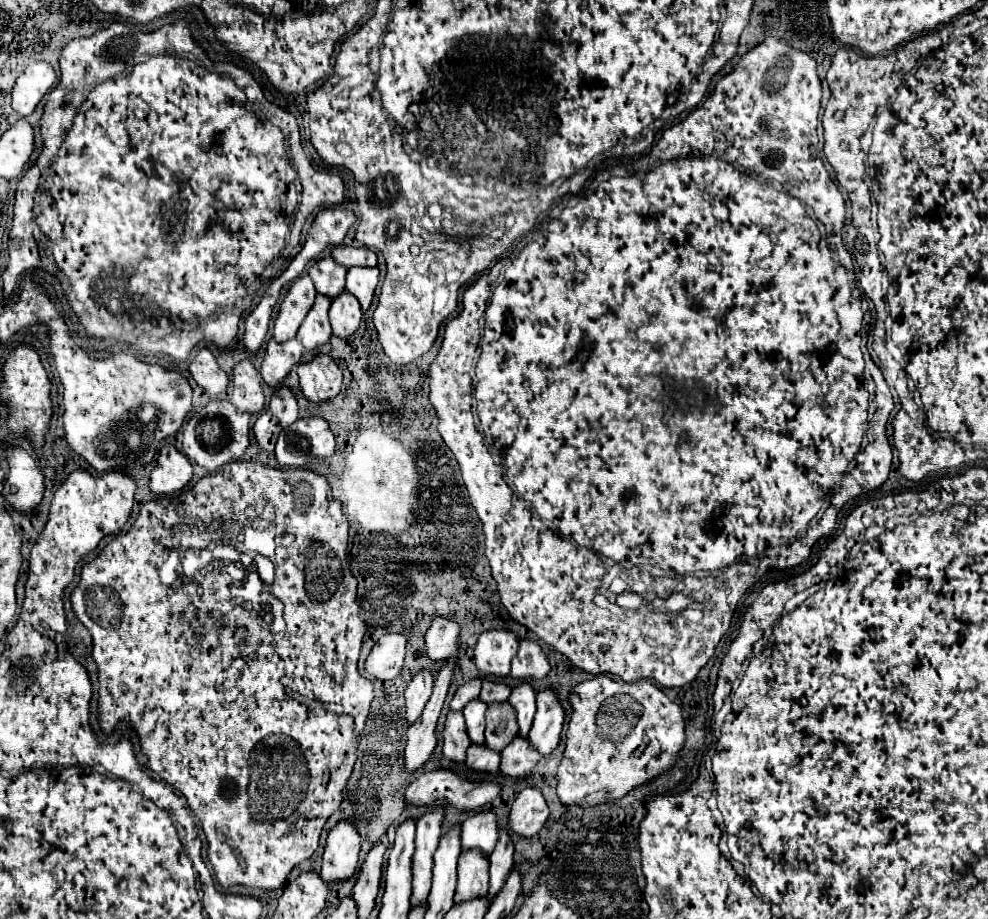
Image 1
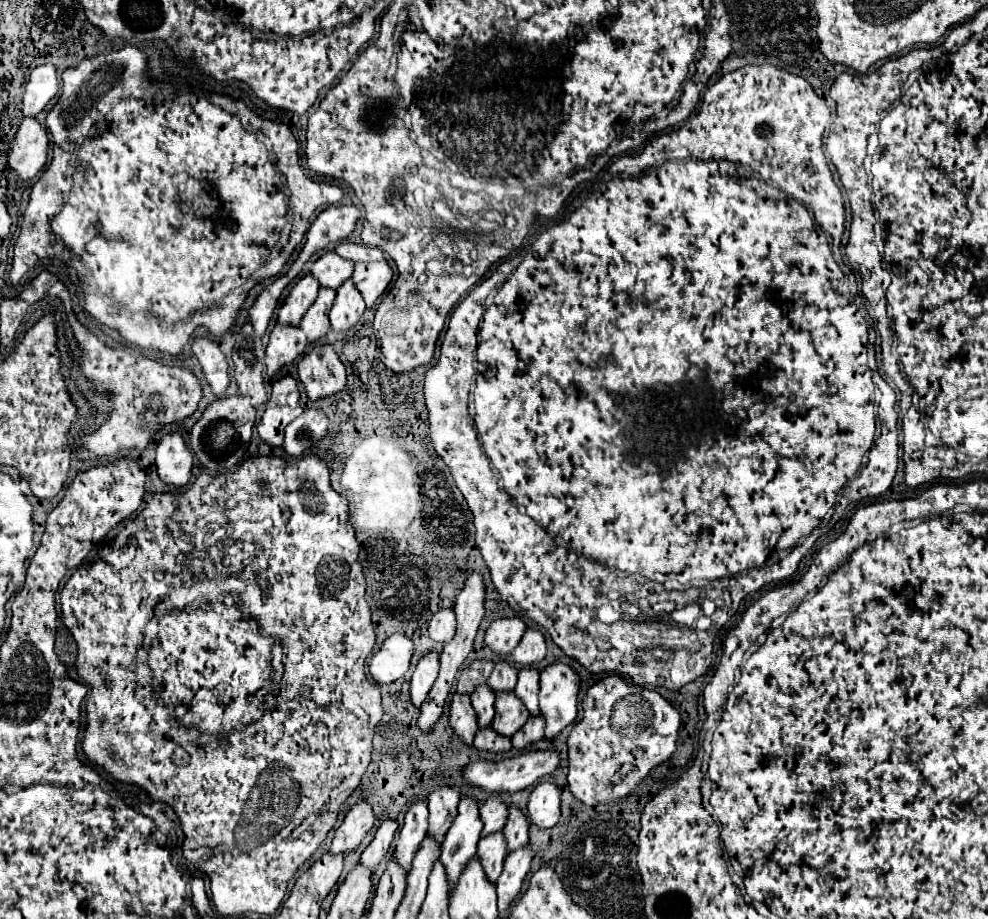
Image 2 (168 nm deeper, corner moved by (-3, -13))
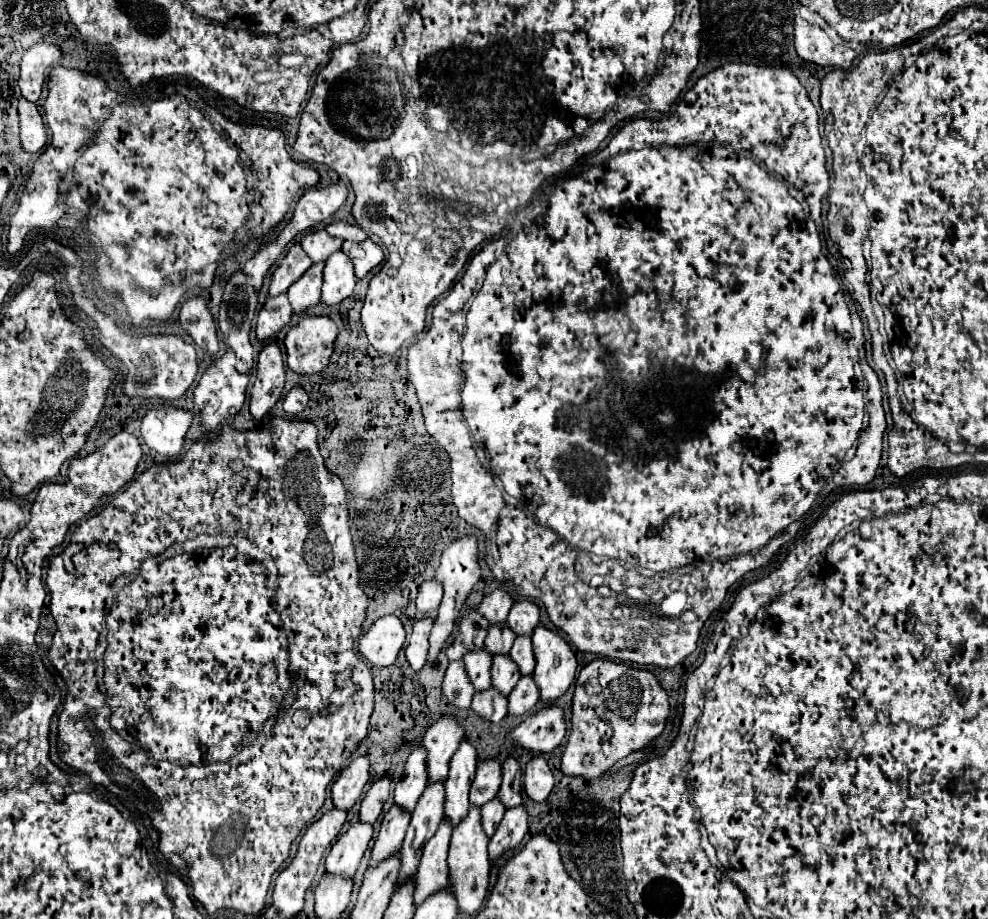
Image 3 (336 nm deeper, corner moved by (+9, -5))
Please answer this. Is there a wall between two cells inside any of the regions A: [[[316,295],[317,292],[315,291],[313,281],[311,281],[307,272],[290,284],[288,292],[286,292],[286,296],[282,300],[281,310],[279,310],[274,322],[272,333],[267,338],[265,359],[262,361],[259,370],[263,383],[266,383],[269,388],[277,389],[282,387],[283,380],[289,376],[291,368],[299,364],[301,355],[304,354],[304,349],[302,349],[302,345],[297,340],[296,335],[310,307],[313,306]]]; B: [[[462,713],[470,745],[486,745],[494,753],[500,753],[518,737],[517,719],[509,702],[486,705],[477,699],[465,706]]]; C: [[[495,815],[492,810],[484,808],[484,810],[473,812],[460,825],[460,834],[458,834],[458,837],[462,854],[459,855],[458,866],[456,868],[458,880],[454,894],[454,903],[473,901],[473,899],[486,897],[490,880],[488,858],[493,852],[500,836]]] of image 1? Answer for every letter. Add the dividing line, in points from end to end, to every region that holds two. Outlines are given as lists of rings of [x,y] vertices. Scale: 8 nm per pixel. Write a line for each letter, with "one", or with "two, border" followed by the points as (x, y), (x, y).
A: two, border (271, 335), (279, 343), (295, 337)
B: two, border (488, 705), (485, 711), (485, 727), (483, 732), (486, 744)
C: two, border (462, 853), (475, 848), (487, 859)

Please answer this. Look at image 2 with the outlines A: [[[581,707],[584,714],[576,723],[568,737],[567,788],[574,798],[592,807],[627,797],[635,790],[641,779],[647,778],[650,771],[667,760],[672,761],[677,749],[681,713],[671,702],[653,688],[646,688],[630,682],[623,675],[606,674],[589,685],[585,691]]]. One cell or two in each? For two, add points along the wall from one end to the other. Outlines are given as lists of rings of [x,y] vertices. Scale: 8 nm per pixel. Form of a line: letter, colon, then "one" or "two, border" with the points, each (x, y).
A: one

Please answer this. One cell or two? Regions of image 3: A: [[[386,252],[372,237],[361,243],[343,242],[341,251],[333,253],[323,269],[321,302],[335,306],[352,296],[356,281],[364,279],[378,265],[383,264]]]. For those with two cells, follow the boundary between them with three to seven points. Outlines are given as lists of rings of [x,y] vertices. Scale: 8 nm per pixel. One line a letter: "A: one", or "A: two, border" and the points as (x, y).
A: two, border (341, 249), (351, 261), (353, 273), (357, 279)

